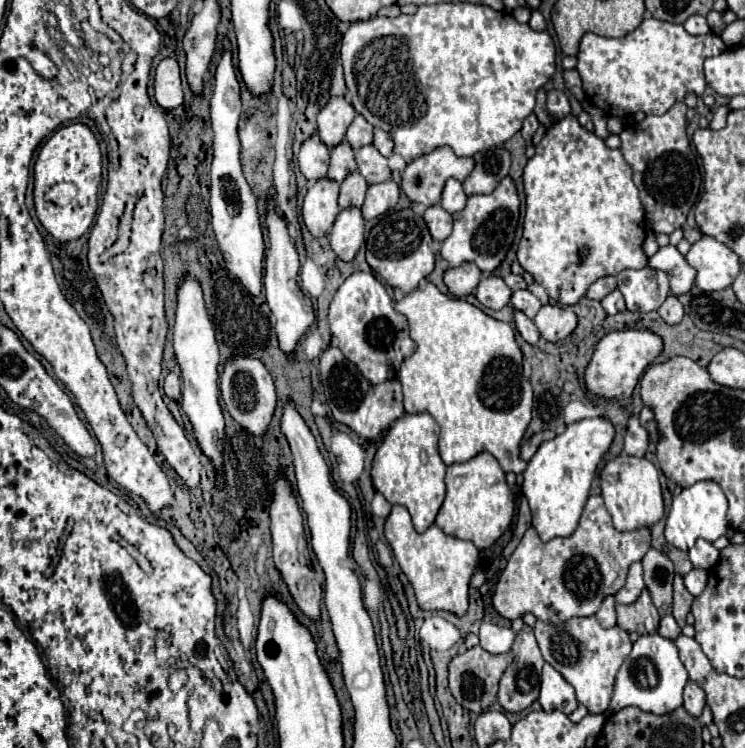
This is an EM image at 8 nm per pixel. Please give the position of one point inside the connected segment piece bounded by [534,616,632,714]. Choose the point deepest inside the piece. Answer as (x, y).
(588, 656)

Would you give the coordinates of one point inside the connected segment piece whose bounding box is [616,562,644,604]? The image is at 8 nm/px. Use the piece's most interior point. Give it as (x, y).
(634, 584)

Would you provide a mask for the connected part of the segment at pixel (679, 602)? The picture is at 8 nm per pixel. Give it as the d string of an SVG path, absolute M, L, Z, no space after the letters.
M674 576L674 618L678 622L680 628L686 626L686 616L690 612L690 606L692 606L692 600L694 596L684 588L684 582L682 582L682 576Z

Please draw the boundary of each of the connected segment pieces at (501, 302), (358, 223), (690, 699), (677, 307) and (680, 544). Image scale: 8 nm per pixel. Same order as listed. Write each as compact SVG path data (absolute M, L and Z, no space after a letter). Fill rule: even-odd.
M498 276L482 278L476 288L476 298L480 300L480 304L484 304L490 310L504 308L510 302L510 296L512 296L512 290Z
M360 208L342 210L328 238L336 256L344 262L352 262L356 252L364 244L364 218L362 218Z
M688 682L684 688L684 708L688 710L690 716L700 716L704 710L704 690L696 682Z
M670 294L670 296L666 298L666 302L658 308L658 314L660 314L660 318L662 318L666 324L680 324L680 320L682 320L682 316L684 316L684 308L682 308L682 304L678 302L678 298Z
M712 480L696 482L694 486L684 488L678 496L674 496L674 502L672 502L668 518L666 518L666 530L664 530L666 540L680 550L690 550L698 538L714 542L716 538L724 536L728 530L726 510L728 510L726 496L716 482L712 482Z

